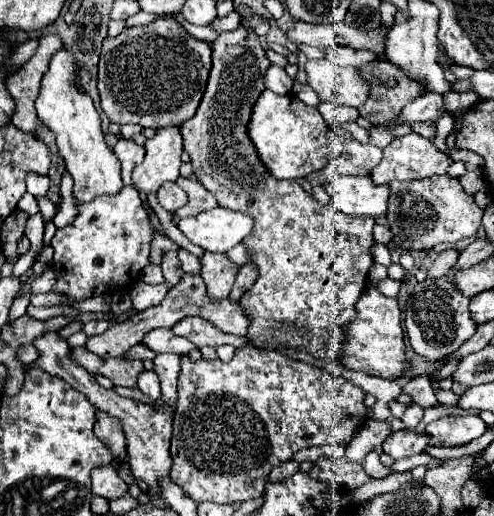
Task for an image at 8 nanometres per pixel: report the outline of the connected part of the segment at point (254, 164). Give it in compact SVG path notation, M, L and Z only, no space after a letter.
M238 27L234 31L220 33L220 37L212 43L212 71L208 77L204 97L196 115L180 125L180 133L184 137L184 149L190 153L190 161L198 181L216 197L216 201L222 207L246 213L254 219L254 231L242 243L250 255L250 261L258 269L258 279L240 299L242 311L250 321L246 335L250 345L274 351L298 349L310 353L306 339L276 339L274 323L284 321L308 327L310 337L344 337L342 327L350 325L356 319L356 303L362 291L366 289L368 271L374 265L370 253L370 247L374 245L374 219L334 211L330 205L318 203L308 191L302 189L298 181L276 179L270 175L248 135L254 103L266 89L264 73L268 71L268 67L270 61L264 49L260 47L258 35L252 29Z

